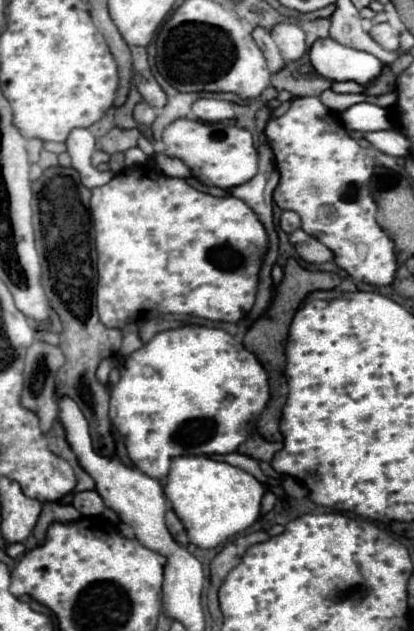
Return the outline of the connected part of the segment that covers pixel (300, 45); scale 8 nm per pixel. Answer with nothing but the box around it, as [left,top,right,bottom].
[271,22,307,62]

